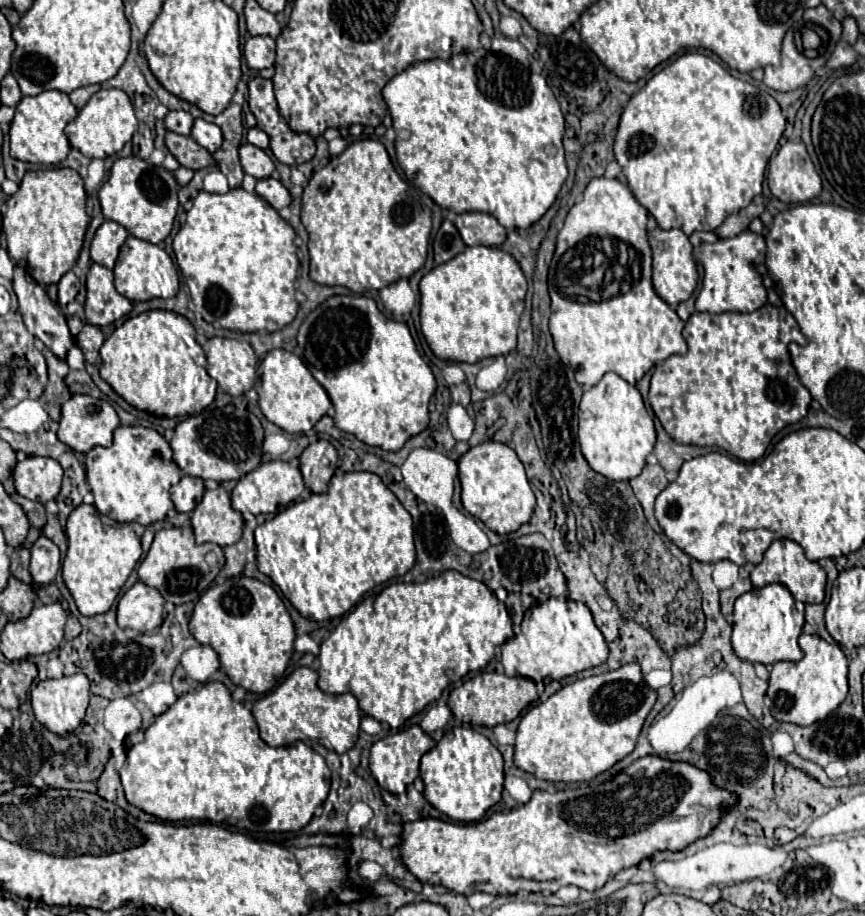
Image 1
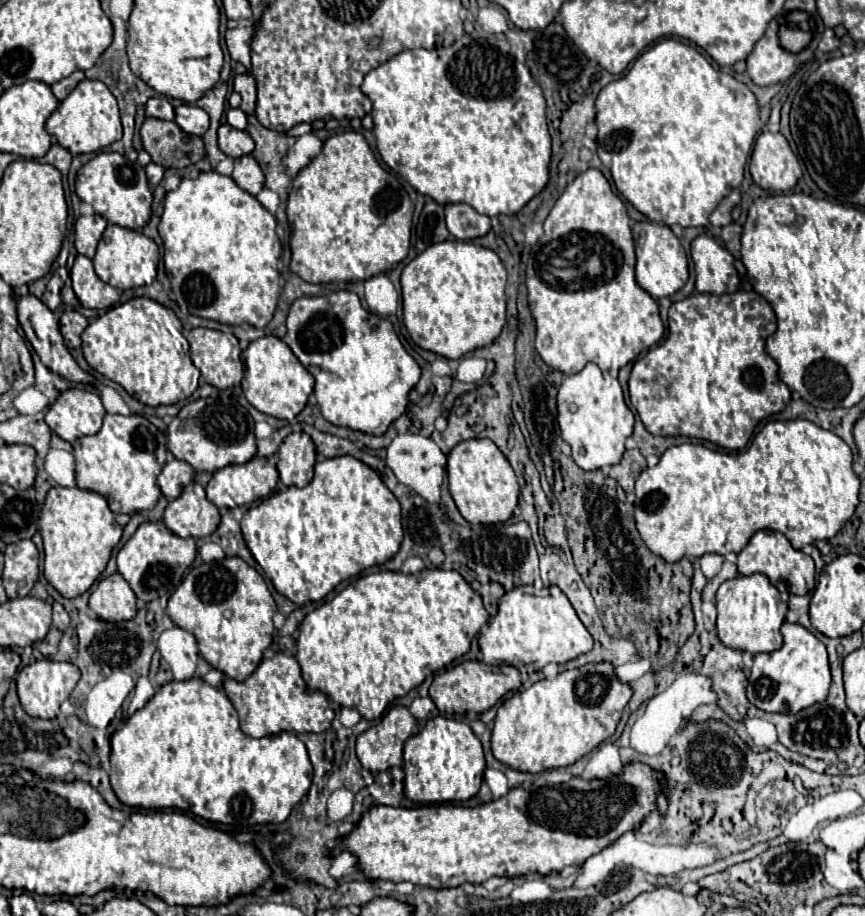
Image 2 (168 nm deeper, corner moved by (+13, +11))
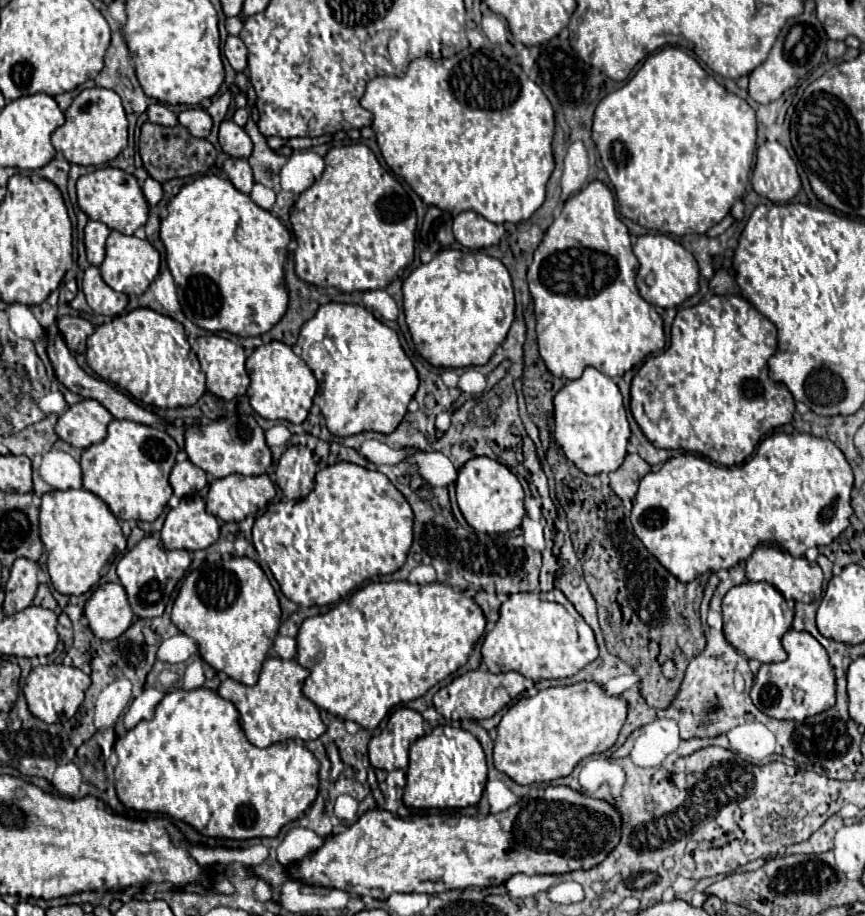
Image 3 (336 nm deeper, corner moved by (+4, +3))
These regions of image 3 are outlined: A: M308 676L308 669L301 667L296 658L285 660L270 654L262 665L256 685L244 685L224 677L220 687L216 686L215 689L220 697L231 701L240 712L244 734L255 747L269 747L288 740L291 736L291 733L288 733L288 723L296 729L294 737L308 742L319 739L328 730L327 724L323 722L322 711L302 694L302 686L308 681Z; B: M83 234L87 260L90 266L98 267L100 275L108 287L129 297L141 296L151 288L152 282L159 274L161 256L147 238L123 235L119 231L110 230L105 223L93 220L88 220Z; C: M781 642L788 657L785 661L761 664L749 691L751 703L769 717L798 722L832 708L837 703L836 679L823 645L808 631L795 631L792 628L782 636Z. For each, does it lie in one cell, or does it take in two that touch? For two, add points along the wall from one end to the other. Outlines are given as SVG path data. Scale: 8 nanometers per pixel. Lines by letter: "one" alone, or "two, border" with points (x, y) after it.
A: one
B: two, border (111, 230), (104, 244), (104, 258), (98, 267)
C: one

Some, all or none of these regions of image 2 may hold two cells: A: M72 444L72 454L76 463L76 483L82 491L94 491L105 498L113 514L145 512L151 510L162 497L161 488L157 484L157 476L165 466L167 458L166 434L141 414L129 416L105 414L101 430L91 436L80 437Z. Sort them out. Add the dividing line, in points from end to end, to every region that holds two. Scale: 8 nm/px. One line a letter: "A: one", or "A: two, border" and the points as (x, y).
A: one

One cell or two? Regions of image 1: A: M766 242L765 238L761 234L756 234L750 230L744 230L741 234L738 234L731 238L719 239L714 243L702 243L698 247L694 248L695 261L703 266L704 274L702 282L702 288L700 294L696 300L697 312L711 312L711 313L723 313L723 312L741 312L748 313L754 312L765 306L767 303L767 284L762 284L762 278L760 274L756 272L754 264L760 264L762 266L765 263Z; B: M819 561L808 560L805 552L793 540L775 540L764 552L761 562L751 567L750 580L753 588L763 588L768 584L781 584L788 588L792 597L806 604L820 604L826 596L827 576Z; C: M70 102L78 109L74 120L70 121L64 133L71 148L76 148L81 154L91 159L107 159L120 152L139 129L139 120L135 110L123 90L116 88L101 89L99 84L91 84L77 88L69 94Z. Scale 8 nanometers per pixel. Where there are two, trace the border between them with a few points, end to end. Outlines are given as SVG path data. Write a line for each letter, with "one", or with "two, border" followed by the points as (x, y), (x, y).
A: one
B: one
C: two, border (100, 89), (88, 99), (78, 111)

